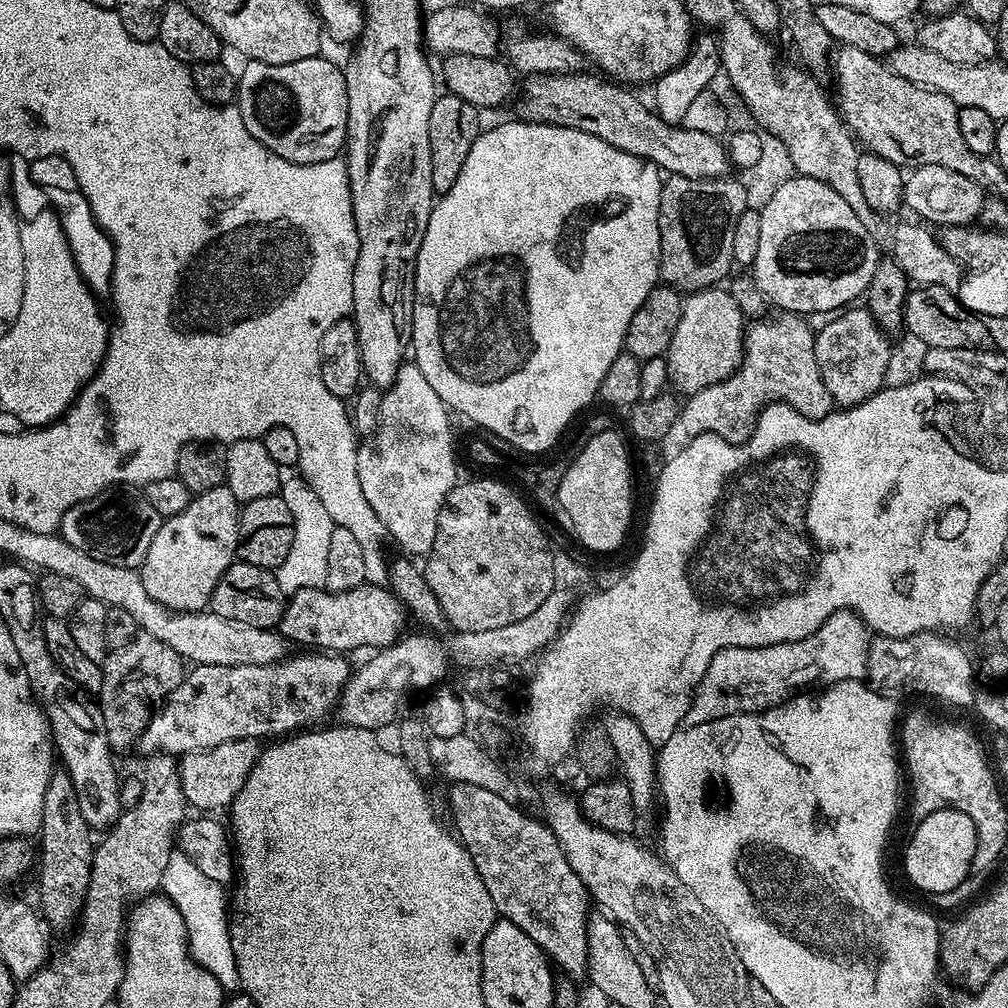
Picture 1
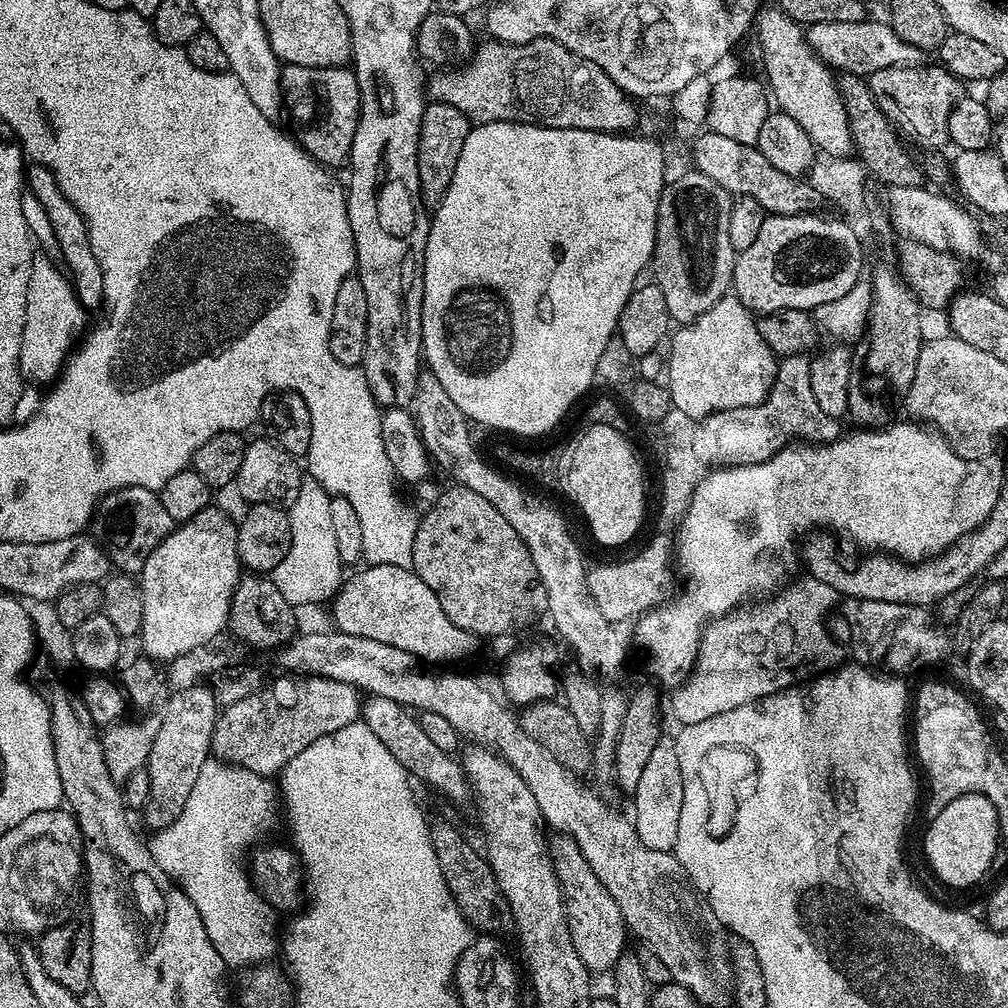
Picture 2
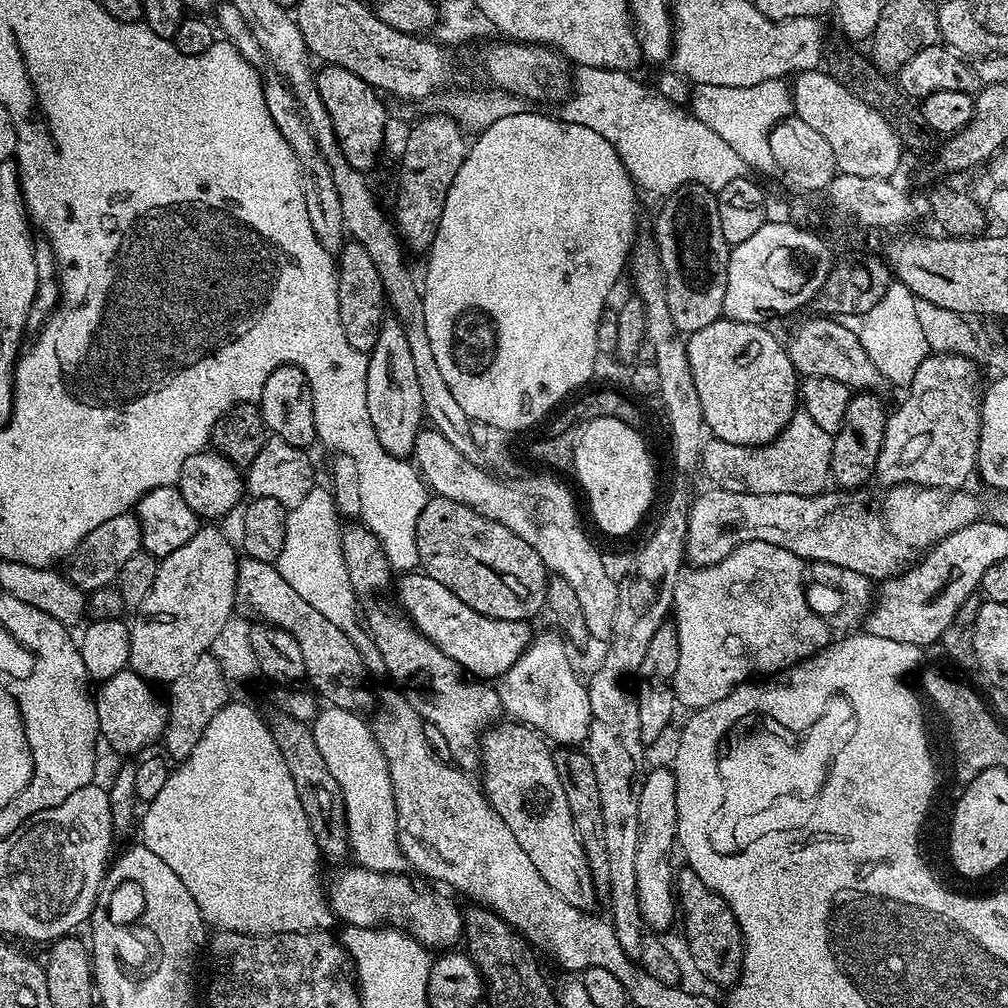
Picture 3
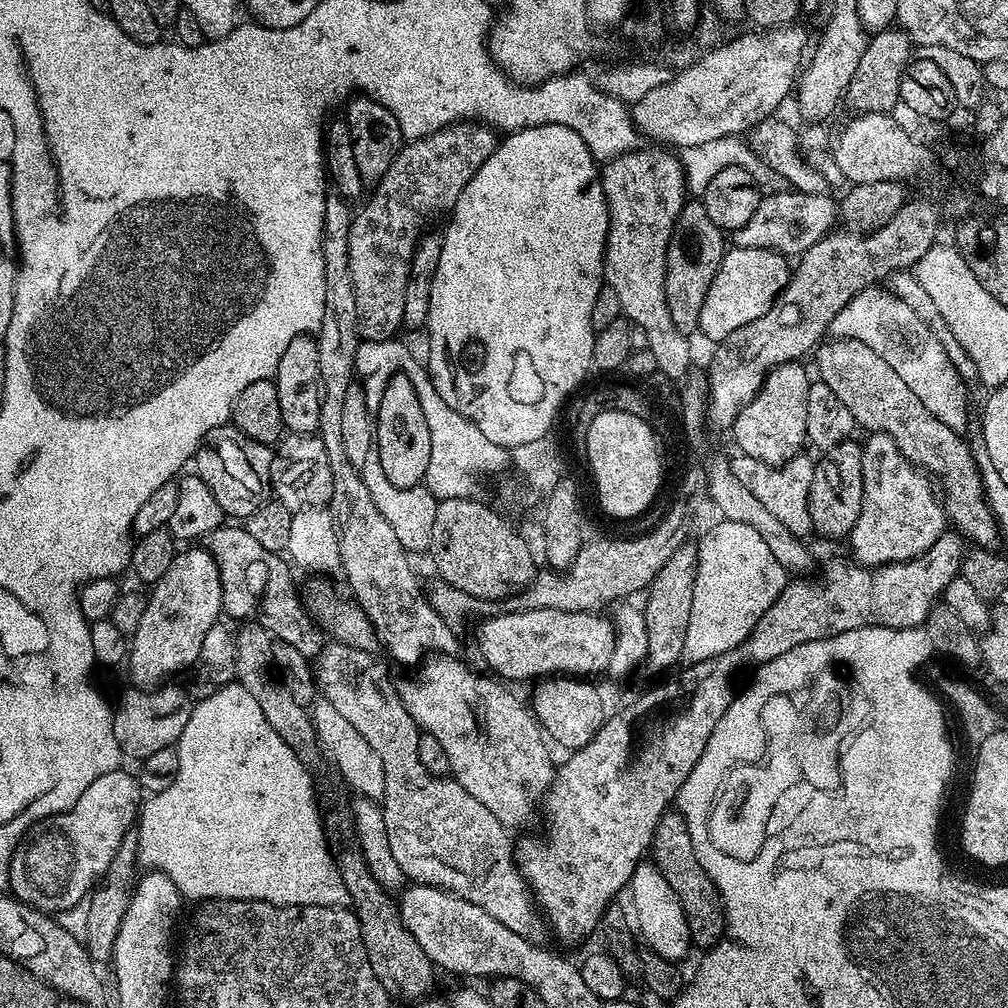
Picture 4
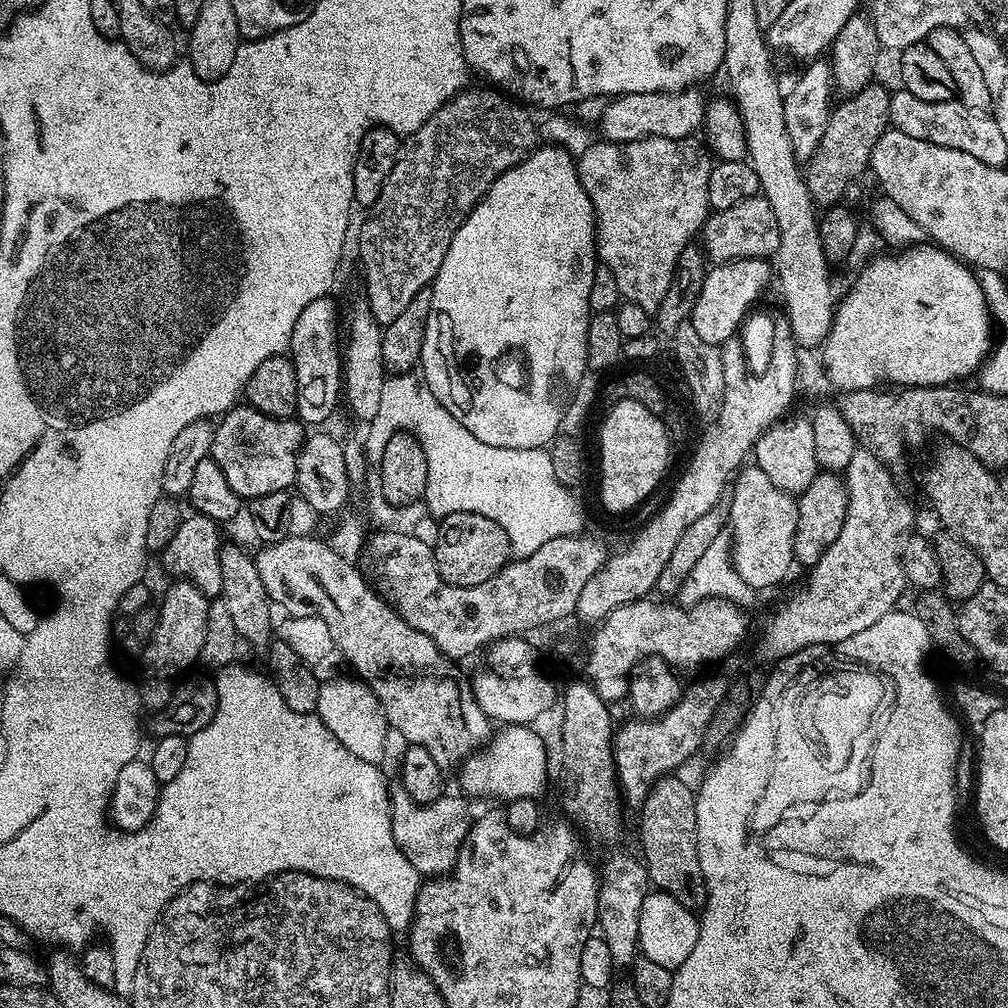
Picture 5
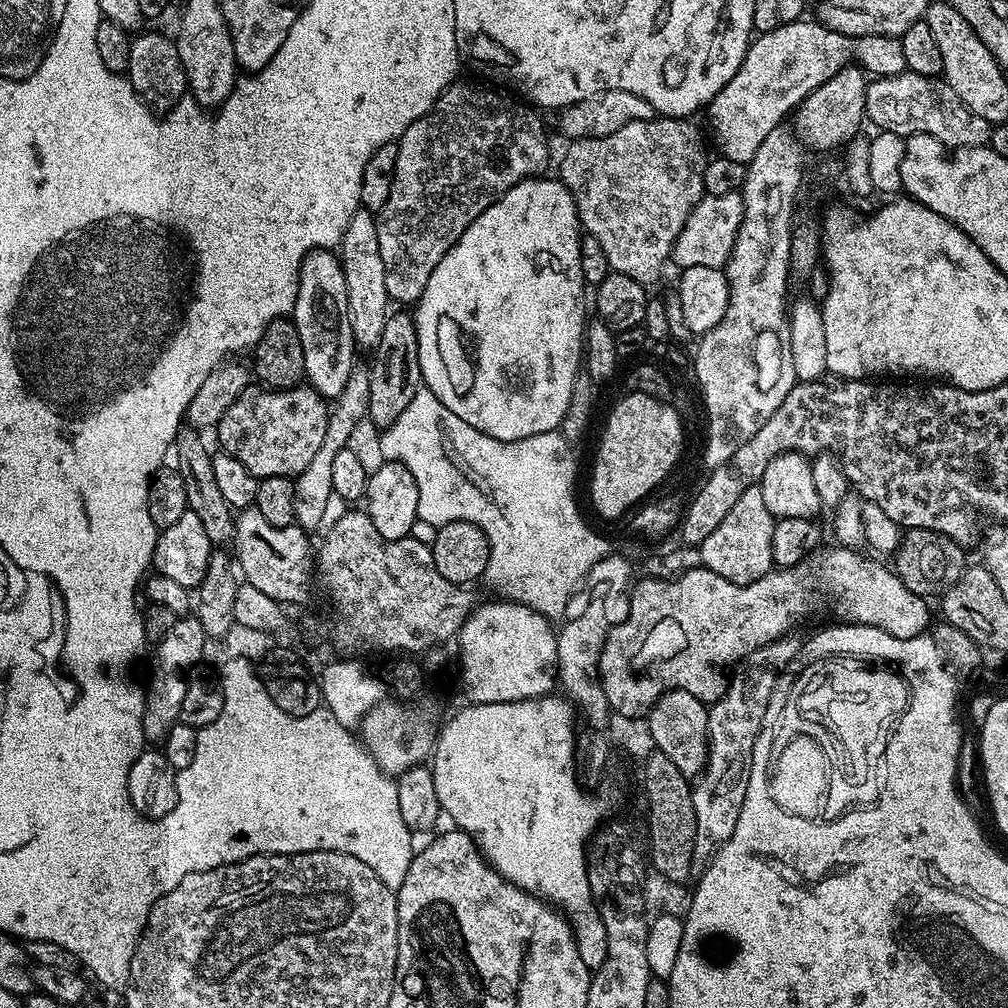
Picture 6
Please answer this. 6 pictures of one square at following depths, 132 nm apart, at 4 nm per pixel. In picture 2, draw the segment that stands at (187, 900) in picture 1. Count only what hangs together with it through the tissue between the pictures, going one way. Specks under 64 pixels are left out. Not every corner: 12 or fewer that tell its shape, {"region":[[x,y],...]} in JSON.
{"region":[[210,758],[150,840],[229,969],[278,952],[240,865],[275,826],[269,777]]}

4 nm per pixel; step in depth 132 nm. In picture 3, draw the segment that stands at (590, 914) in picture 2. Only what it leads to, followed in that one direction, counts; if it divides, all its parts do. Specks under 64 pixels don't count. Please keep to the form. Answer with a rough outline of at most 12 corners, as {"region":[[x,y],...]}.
{"region":[[482,736],[482,791],[546,886],[596,900],[549,741]]}

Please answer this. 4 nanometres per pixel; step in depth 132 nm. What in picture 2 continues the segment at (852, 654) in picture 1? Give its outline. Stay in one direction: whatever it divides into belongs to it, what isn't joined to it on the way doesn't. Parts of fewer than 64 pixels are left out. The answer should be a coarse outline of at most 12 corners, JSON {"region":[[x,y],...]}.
{"region":[[809,574],[705,627],[677,725],[828,674],[837,592]]}

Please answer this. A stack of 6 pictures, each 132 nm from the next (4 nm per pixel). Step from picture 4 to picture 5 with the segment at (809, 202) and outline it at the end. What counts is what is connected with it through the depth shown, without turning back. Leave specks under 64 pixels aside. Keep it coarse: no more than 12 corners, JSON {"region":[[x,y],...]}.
{"region":[[763,194],[704,221],[713,265],[778,250],[778,222]]}

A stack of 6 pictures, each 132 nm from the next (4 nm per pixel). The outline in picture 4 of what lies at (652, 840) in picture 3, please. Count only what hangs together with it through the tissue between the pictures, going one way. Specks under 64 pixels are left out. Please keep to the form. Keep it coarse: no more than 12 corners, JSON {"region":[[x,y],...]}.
{"region":[[641,862],[618,903],[637,941],[673,962],[692,944],[678,894]]}

